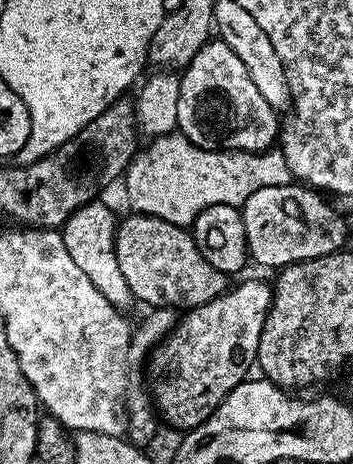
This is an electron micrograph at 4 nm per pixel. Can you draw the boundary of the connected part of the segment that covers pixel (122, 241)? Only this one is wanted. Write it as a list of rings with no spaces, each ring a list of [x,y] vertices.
[[[127,215],[115,232],[115,251],[119,271],[140,304],[151,309],[194,309],[228,290],[228,276],[205,260],[190,230],[152,215]]]

